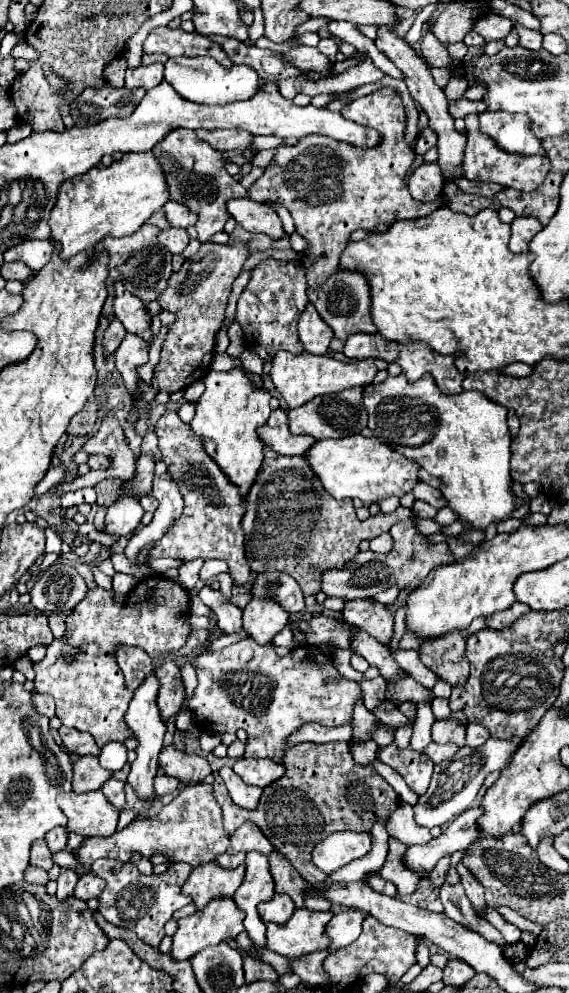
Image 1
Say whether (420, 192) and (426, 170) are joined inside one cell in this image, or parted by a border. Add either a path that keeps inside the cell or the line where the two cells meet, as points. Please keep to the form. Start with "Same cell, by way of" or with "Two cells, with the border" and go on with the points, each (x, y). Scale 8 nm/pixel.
Same cell, by way of (416, 176)

